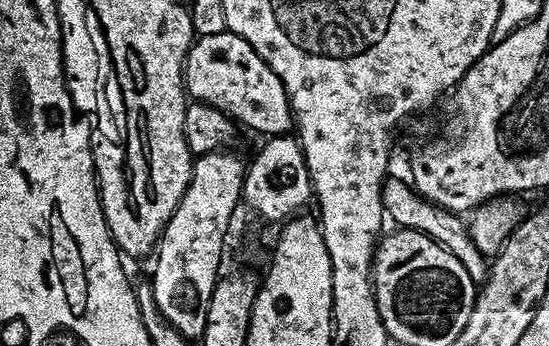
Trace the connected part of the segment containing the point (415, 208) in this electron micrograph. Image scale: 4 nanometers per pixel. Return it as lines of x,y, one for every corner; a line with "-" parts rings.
393,177
386,178
384,185
381,186
381,204
385,207
386,216
390,220
394,219
398,228
418,231
431,237
439,245
443,245
443,249
447,249
447,253
459,257
463,269
467,269
467,273
471,273
473,283
480,285
485,282
487,257
477,248
475,241
471,241
466,220
460,214
432,203
419,194
406,180
404,183
403,180
393,179

